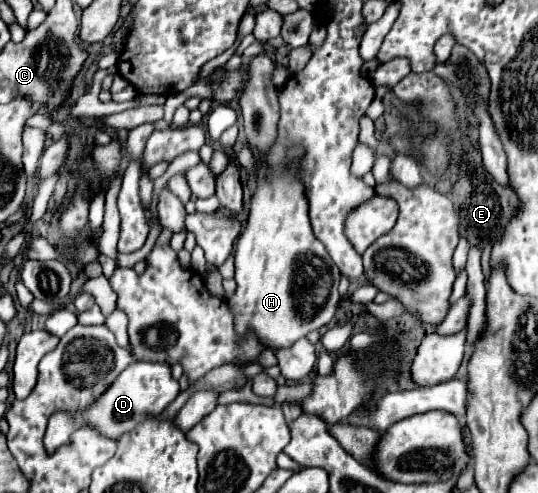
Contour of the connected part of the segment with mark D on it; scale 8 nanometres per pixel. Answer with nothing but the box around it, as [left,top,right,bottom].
[44,360,180,454]

